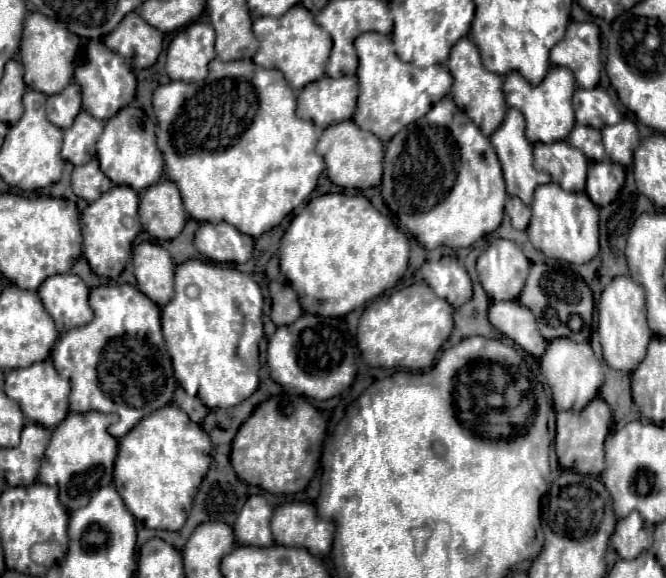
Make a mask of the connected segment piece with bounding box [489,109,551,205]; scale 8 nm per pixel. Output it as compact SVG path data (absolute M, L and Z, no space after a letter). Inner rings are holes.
M509 109L503 125L489 139L491 139L491 145L493 145L495 153L497 153L497 159L499 159L501 171L503 171L503 179L505 179L505 185L507 185L507 193L513 195L513 197L519 197L525 205L531 205L533 191L539 185L549 183L551 177L547 173L543 173L543 171L533 169L533 145L527 141L523 131L525 131L523 113L519 109Z

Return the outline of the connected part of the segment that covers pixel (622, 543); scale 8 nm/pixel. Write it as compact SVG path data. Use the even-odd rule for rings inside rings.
M631 513L617 521L611 545L621 559L635 559L645 549L647 541L643 539L643 519L639 513Z

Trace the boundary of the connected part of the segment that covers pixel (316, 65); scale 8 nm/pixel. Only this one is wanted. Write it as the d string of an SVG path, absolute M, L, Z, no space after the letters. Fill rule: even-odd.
M295 5L283 17L257 17L253 21L253 33L259 41L259 49L253 57L255 65L279 69L295 91L325 75L325 65L331 53L331 37L319 29L313 15L303 9L303 5Z

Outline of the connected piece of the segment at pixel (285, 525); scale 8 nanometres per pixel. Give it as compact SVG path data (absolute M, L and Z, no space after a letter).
M291 501L275 509L271 531L277 545L305 547L313 555L321 555L331 549L335 525L319 519L311 503Z

